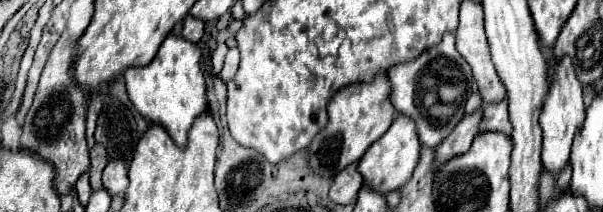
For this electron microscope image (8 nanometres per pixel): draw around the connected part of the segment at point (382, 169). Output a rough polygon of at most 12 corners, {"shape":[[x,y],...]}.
{"shape":[[399,114],[359,160],[365,184],[399,190],[419,162],[415,122]]}

